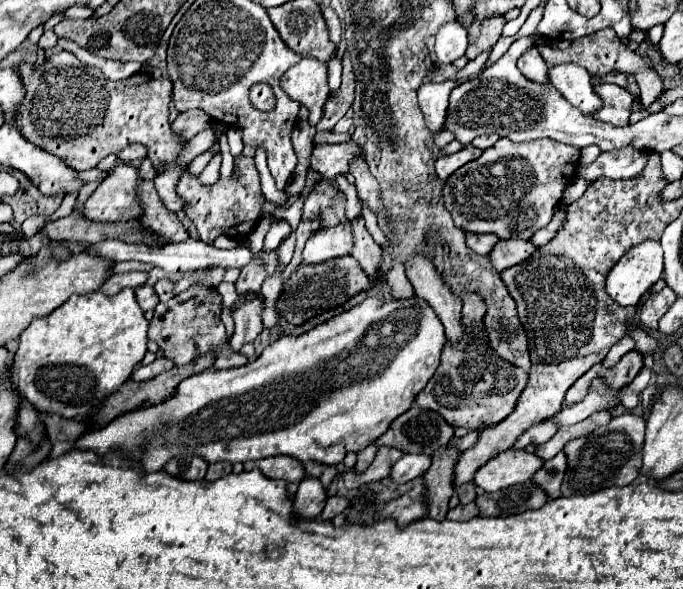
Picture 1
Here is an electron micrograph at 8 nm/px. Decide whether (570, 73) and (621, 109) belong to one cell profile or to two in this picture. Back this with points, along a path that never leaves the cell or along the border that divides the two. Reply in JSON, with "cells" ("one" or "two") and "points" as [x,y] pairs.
{"cells":"two","points":[[592,115],[595,112],[597,112],[598,109],[602,108],[601,97],[597,96],[593,92],[593,82]]}

